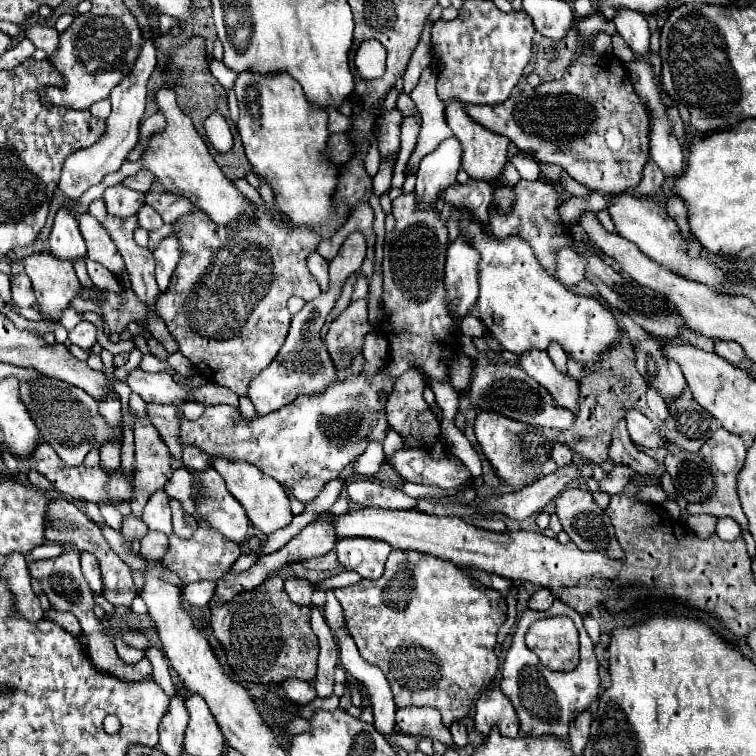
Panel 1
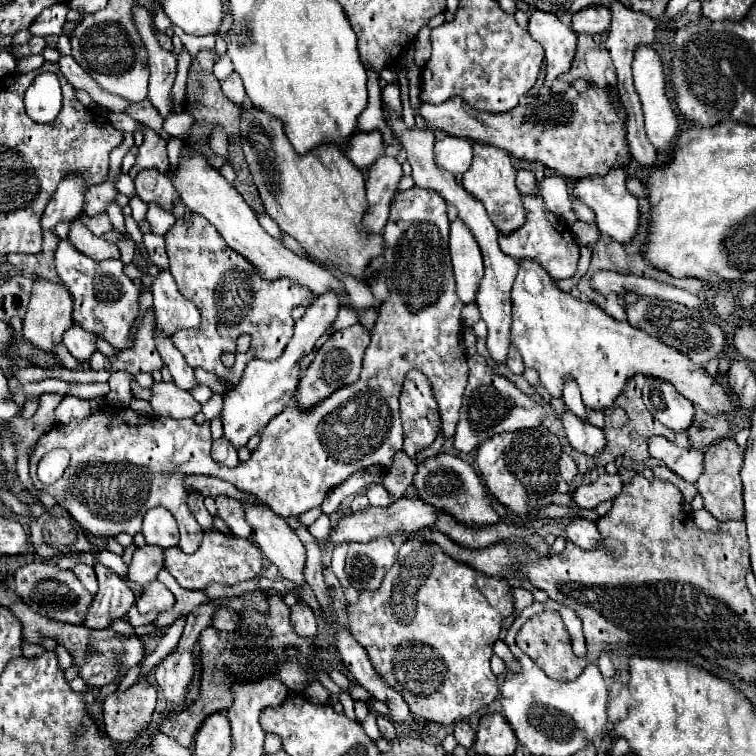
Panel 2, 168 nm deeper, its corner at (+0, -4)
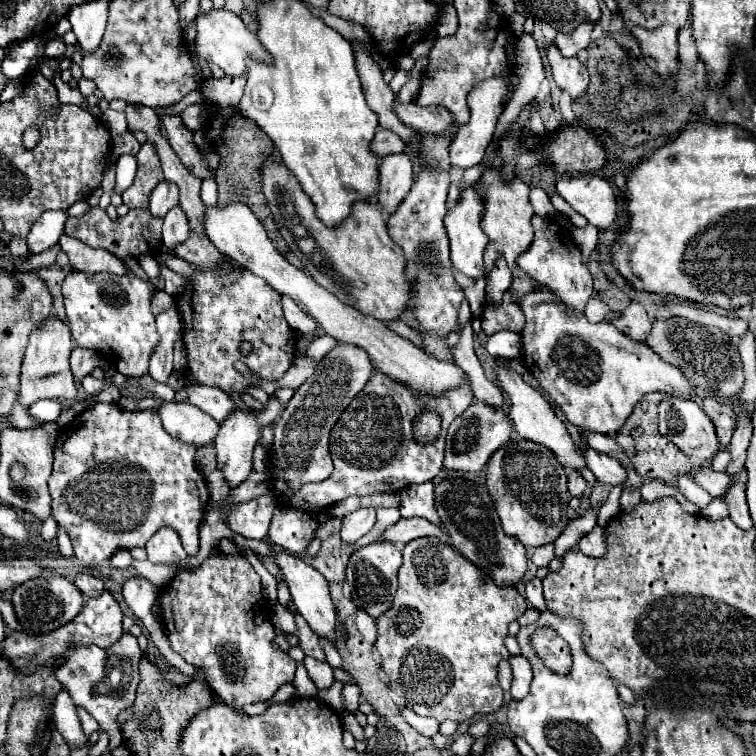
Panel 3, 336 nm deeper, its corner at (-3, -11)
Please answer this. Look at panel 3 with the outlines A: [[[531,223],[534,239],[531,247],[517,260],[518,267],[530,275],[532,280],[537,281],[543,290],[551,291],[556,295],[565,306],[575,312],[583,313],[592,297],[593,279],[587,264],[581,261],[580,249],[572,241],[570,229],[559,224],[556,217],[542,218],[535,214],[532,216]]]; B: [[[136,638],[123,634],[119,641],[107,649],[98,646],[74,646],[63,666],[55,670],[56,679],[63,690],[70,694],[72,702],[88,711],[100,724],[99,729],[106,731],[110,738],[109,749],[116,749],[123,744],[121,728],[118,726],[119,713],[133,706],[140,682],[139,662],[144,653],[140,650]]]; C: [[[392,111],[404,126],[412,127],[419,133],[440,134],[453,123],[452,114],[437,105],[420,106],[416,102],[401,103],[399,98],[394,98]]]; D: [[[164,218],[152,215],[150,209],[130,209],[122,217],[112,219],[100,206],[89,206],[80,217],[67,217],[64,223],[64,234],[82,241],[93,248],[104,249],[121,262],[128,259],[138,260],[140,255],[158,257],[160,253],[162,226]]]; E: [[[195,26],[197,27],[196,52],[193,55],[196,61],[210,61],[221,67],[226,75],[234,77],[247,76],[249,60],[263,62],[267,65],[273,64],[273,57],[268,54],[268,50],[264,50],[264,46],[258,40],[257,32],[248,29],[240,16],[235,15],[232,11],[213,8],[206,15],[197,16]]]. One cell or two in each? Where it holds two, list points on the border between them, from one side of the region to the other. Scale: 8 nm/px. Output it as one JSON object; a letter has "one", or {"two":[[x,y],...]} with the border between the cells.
{"A":"one","B":"one","C":"one","D":"one","E":"one"}

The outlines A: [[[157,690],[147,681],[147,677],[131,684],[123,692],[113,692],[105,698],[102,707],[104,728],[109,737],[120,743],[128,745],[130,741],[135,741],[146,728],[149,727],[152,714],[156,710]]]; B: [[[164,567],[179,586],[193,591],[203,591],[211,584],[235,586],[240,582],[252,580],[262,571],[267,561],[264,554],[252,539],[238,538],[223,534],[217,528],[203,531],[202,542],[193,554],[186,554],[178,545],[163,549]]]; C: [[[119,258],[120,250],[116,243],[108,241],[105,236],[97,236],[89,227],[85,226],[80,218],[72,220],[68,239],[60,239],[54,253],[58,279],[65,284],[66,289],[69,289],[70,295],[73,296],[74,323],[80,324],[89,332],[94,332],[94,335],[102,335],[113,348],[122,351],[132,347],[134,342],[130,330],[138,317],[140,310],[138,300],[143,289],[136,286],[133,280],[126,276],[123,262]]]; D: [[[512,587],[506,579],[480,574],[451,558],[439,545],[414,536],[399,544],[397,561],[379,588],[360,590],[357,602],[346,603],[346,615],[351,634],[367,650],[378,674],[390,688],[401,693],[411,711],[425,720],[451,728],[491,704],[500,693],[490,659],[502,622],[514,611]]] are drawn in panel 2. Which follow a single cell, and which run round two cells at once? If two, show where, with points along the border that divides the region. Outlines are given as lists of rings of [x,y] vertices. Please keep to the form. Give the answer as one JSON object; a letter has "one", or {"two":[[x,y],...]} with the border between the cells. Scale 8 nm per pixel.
{"A":"one","B":"one","C":{"two":[[68,238],[80,251],[83,251],[97,261],[109,258],[118,259]]},"D":"one"}

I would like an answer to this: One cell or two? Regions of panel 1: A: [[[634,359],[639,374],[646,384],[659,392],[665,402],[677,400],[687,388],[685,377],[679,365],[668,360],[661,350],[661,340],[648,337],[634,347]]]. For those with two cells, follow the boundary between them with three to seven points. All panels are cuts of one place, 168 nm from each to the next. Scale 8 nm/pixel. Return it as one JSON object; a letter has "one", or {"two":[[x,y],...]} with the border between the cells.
{"A":"one"}

